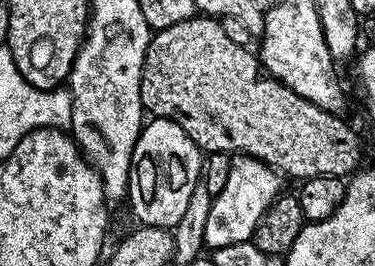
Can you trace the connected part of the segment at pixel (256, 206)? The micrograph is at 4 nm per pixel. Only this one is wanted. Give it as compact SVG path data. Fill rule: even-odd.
M235 155L229 169L229 181L225 189L211 200L209 222L205 225L204 248L214 249L230 243L245 243L254 236L261 217L275 204L275 200L284 194L284 176L267 163L251 155Z

